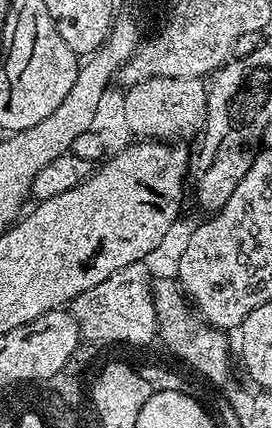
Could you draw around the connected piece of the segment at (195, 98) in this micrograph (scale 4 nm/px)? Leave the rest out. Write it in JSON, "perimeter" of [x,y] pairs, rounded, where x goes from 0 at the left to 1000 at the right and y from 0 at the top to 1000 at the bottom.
{"perimeter":[[[566,180],[467,206],[456,222],[456,287],[489,306],[489,318],[529,329],[691,329],[706,313],[750,294],[750,266],[765,243],[765,203],[750,185],[643,185]]]}

